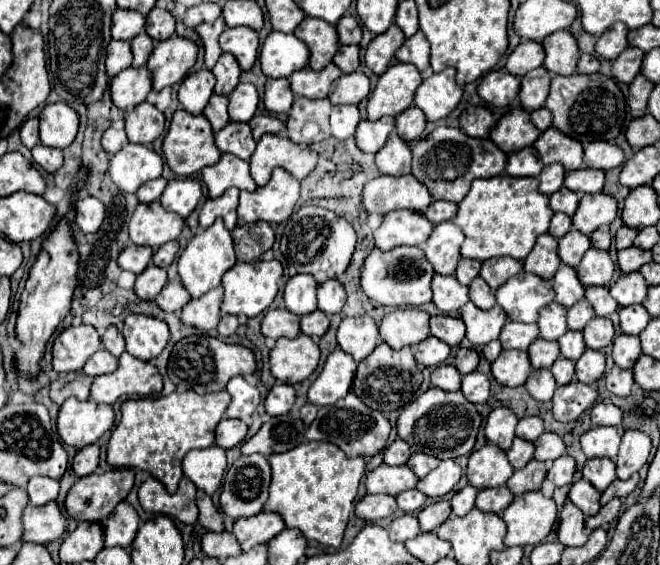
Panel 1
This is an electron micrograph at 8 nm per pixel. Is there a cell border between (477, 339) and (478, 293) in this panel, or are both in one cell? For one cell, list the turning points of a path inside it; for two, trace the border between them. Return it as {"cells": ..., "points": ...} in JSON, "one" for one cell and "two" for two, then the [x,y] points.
{"cells":"two","points":[[469,301],[473,302],[473,304],[475,306],[478,306],[481,310],[490,310],[491,308],[493,308],[493,306],[496,305]]}

